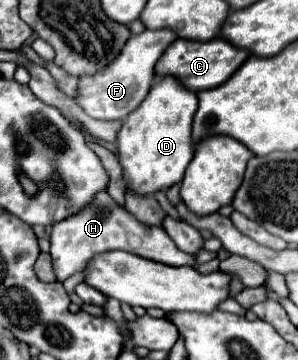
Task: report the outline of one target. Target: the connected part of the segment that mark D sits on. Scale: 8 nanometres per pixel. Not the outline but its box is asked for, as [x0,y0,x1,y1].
[117,75,197,195]

